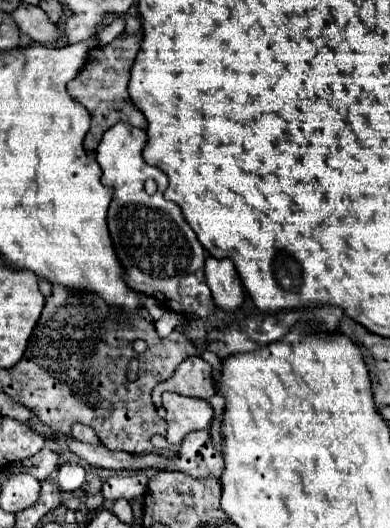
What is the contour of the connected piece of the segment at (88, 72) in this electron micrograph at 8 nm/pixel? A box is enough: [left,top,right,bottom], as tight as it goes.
[68,31,146,153]

